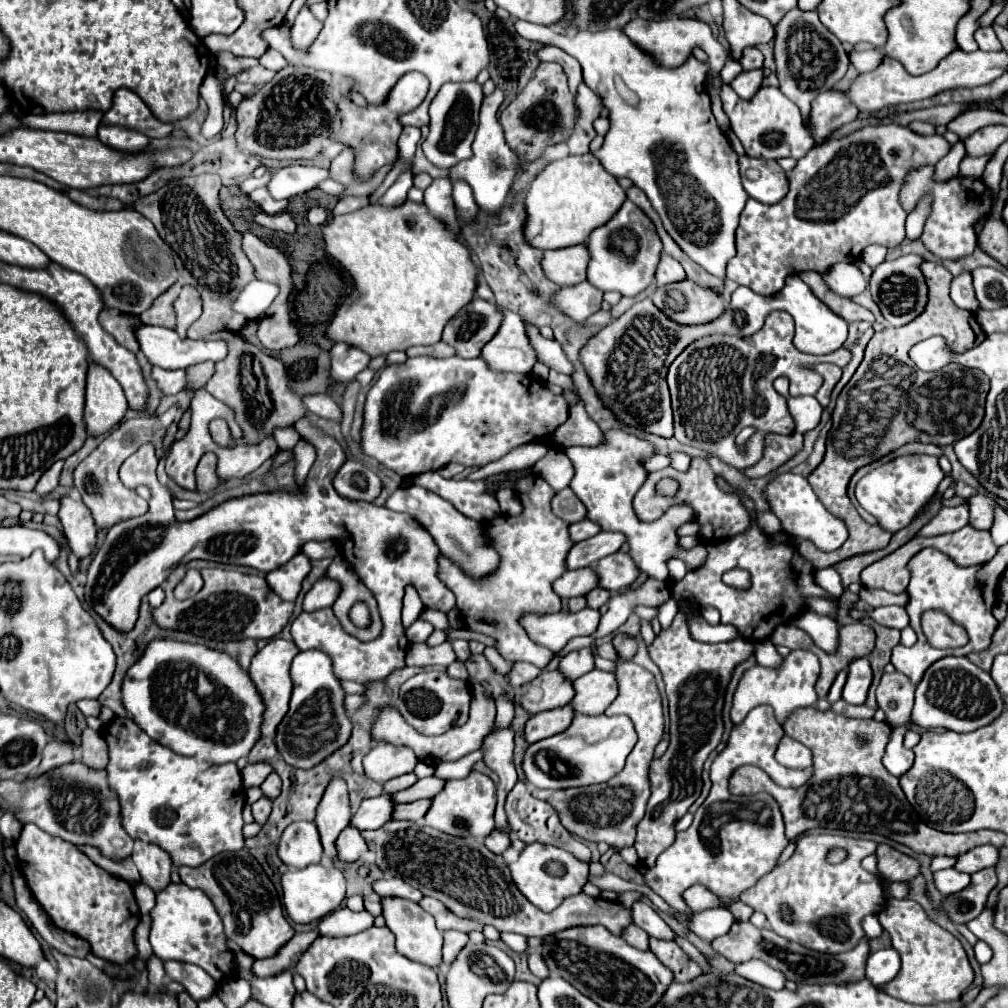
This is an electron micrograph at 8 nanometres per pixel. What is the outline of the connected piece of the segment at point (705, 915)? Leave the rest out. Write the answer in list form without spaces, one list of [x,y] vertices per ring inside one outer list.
[[[716,908],[716,910],[706,910],[700,914],[694,914],[690,920],[690,930],[696,936],[710,942],[710,940],[726,934],[730,930],[732,922],[734,922],[734,916],[730,910]]]

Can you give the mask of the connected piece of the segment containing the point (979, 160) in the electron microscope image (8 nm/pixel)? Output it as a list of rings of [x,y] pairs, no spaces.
[[[984,154],[984,156],[966,156],[962,162],[960,162],[960,174],[964,176],[982,176],[986,164],[990,162],[992,154]]]

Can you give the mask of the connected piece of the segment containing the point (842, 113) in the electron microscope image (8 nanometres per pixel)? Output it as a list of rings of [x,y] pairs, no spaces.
[[[840,90],[822,92],[814,100],[810,112],[814,140],[818,142],[818,136],[828,136],[834,128],[854,120],[856,116],[858,116],[858,108],[854,106],[854,102],[848,100],[846,92]]]

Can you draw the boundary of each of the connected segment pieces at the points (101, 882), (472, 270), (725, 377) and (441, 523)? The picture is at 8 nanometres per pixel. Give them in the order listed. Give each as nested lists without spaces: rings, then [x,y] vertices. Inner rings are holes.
[[[26,824],[14,844],[20,860],[20,870],[42,904],[46,914],[62,930],[70,930],[90,942],[92,952],[110,962],[124,964],[136,956],[134,928],[140,922],[140,910],[132,894],[132,886],[98,868],[74,844],[58,840],[34,824]]]
[[[406,202],[398,208],[382,208],[382,206],[376,206],[376,204],[368,204],[366,208],[358,210],[358,212],[350,212],[350,214],[344,214],[344,216],[334,216],[330,224],[326,224],[322,228],[322,234],[324,234],[324,242],[326,242],[326,254],[330,258],[334,258],[344,270],[348,270],[348,274],[352,276],[354,280],[354,286],[356,288],[364,288],[364,292],[352,302],[352,304],[342,304],[334,316],[334,320],[330,322],[330,326],[326,328],[326,338],[334,344],[338,342],[344,342],[348,344],[350,348],[360,348],[362,352],[366,352],[370,358],[378,358],[378,356],[386,356],[394,350],[408,350],[410,346],[432,346],[440,340],[442,336],[442,328],[446,326],[446,322],[462,308],[466,306],[472,298],[474,298],[474,290],[476,290],[476,274],[478,274],[478,268],[476,264],[472,262],[472,254],[470,250],[458,242],[458,238],[448,232],[428,210],[424,204],[414,204],[414,202]]]
[[[776,310],[776,312],[770,312],[764,320],[764,326],[748,338],[716,334],[716,336],[704,336],[704,338],[696,340],[694,344],[690,344],[674,360],[674,364],[668,370],[668,386],[670,386],[672,410],[674,410],[674,438],[682,444],[688,444],[688,446],[700,448],[712,456],[718,456],[722,462],[726,462],[734,468],[746,468],[746,466],[752,466],[760,458],[760,438],[752,438],[752,442],[744,450],[738,448],[736,436],[742,428],[754,426],[754,428],[762,430],[764,434],[766,432],[792,434],[796,430],[796,424],[788,412],[786,398],[774,390],[774,380],[778,376],[790,378],[790,396],[806,396],[806,394],[814,396],[822,386],[820,374],[814,370],[814,364],[834,362],[836,366],[842,368],[852,358],[848,348],[838,348],[836,352],[822,356],[804,354],[794,346],[792,338],[794,338],[792,316],[782,310]]]
[[[410,484],[408,488],[398,488],[386,500],[386,508],[410,514],[416,522],[420,522],[430,532],[430,536],[434,538],[434,542],[438,544],[442,554],[454,558],[456,564],[460,564],[466,572],[470,572],[474,576],[490,574],[494,570],[494,566],[498,564],[498,554],[494,554],[494,548],[488,546],[488,540],[482,534],[482,524],[458,514],[450,502],[436,496],[434,492],[430,492],[422,486]]]

